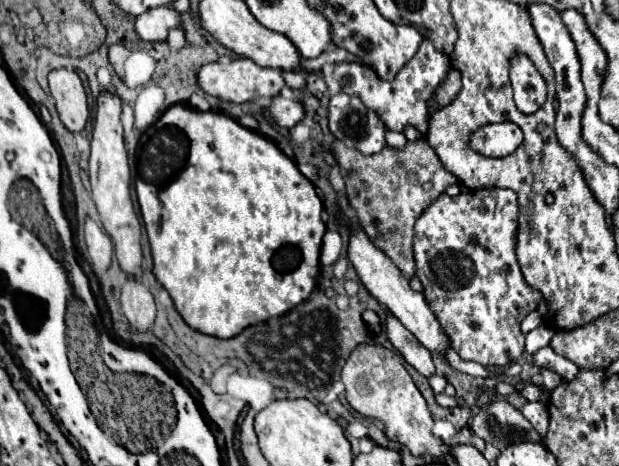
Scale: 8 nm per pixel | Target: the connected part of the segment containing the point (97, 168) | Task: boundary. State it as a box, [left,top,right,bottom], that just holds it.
[90,91,142,275]

